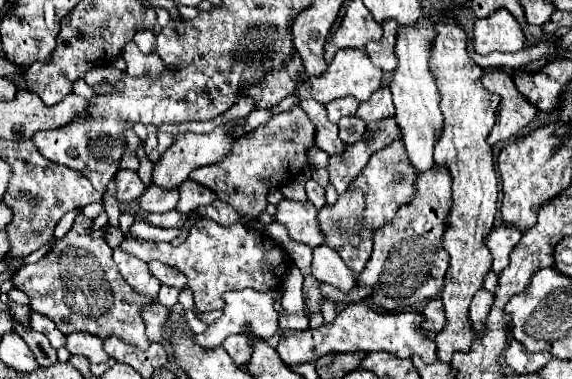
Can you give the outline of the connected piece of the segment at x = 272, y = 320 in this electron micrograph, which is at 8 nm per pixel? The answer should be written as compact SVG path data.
M279 286L279 290L267 290L267 294L259 294L257 290L237 290L237 292L227 292L223 294L223 316L211 324L203 334L197 334L195 340L203 346L203 348L215 348L221 346L221 342L229 336L229 334L243 334L243 332L251 332L257 338L269 340L279 326L279 314L275 312L275 298L281 298L285 294L285 286Z

